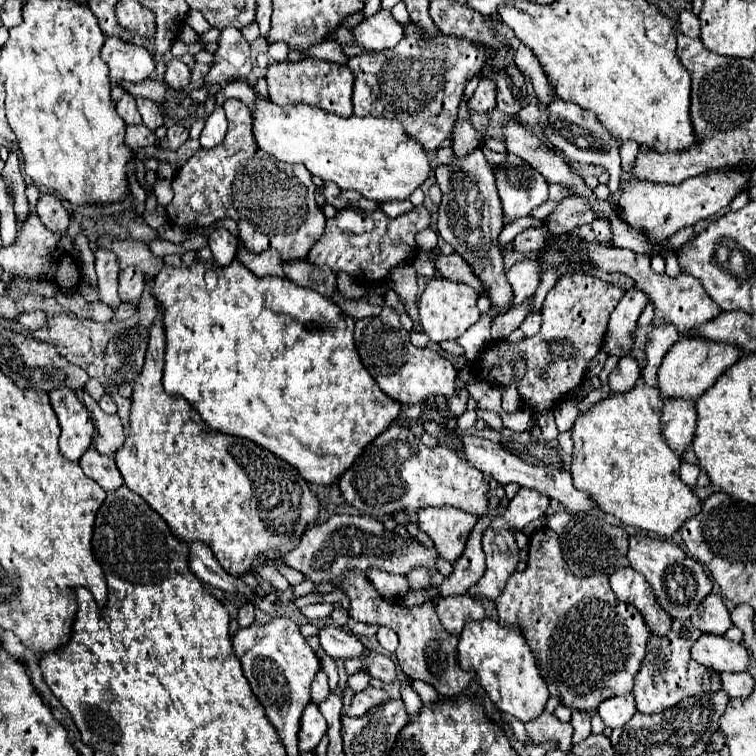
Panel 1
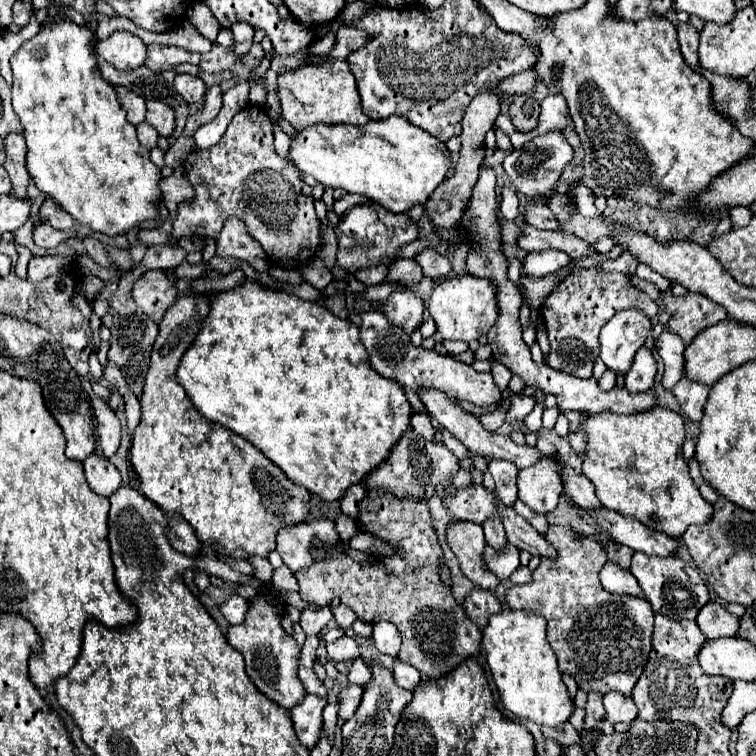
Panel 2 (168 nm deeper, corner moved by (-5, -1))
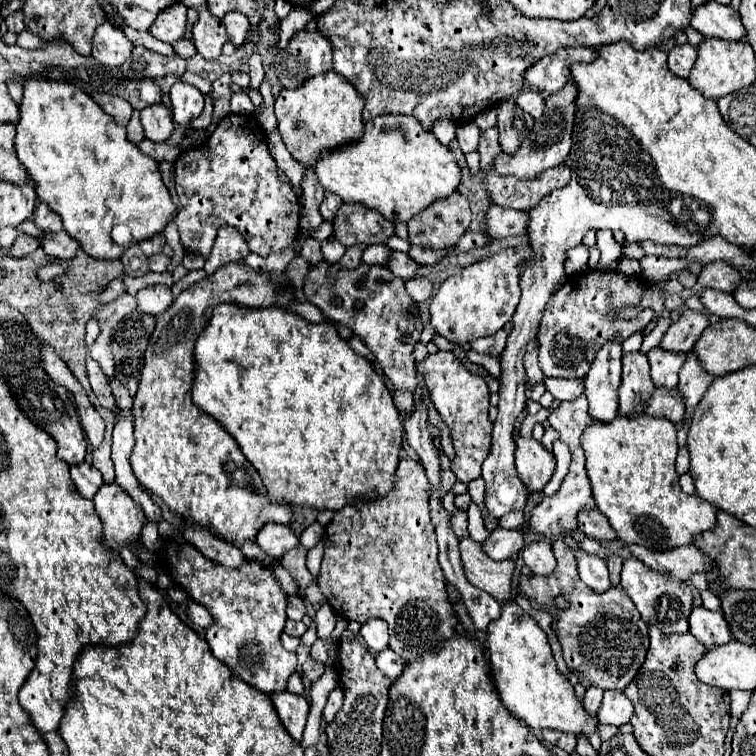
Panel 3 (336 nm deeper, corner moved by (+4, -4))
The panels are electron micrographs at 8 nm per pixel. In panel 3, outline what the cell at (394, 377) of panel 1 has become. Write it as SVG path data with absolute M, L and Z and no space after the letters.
M437 351L435 355L427 355L421 363L417 363L417 371L423 375L437 411L451 429L455 445L455 459L451 461L451 471L463 483L477 479L481 475L481 463L489 455L493 431L493 425L487 419L491 393L485 379L469 373L451 351Z

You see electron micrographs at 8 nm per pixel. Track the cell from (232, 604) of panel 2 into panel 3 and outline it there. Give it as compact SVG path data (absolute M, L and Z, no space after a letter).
M191 601L189 603L189 617L191 617L191 621L193 623L197 623L199 627L209 627L209 625L213 625L213 615L201 605L201 603L195 603L195 601Z

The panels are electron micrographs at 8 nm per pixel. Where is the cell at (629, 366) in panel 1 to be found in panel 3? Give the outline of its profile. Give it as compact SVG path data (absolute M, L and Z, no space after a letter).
M641 351L627 353L623 357L623 377L619 387L619 415L635 415L643 411L643 405L655 389L649 377L649 361Z

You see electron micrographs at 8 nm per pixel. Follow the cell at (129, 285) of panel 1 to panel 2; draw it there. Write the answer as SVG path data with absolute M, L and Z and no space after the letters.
M150 270L134 284L132 296L138 308L158 322L162 320L166 310L176 302L178 290L166 272Z

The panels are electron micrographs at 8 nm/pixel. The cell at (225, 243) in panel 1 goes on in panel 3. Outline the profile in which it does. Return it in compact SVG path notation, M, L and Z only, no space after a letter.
M223 225L217 233L211 255L207 257L203 269L207 271L207 275L211 275L215 269L219 269L227 263L241 261L247 253L249 253L249 247L247 247L243 235L239 235L239 231L235 231L233 227Z

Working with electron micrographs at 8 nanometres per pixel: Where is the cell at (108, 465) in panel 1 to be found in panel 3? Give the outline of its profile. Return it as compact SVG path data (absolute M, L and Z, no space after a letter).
M81 463L81 465L73 465L71 467L71 479L77 487L77 491L81 493L81 497L91 499L95 497L95 493L99 491L99 487L103 485L103 477L99 473L99 469L95 469L89 463Z

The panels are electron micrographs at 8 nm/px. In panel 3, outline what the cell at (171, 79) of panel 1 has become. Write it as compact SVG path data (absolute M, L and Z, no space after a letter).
M177 81L171 87L169 97L173 103L173 119L179 125L183 125L185 129L189 129L189 121L193 117L201 115L201 111L203 111L203 93L189 83Z

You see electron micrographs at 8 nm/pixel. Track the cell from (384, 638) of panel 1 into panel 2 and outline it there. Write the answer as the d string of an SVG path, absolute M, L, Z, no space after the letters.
M376 622L374 630L372 630L372 638L374 638L376 648L382 654L388 654L388 656L396 658L396 654L400 650L400 634L398 634L398 628L394 624Z

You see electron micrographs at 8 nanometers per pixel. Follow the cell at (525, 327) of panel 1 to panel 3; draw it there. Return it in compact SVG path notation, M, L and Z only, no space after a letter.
M545 377L543 383L545 383L547 391L551 391L551 395L555 399L559 399L559 401L573 401L573 399L577 399L585 391L585 379L563 381L563 379Z

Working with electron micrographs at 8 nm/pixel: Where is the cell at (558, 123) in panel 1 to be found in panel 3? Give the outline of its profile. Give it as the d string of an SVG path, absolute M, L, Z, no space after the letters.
M527 91L517 97L517 105L529 115L533 115L533 119L539 119L545 111L545 97L537 91Z

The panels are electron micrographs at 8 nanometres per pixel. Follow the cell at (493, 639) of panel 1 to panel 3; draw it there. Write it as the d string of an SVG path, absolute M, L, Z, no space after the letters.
M515 601L505 603L501 609L501 617L489 623L487 651L491 659L491 677L495 681L495 689L501 703L511 715L515 715L519 721L535 731L557 729L575 735L583 733L591 741L593 749L599 751L601 739L597 735L597 717L585 713L583 705L575 697L569 679L563 677L555 667L545 631Z

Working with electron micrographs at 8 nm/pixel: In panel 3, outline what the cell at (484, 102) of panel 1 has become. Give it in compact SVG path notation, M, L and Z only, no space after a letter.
M563 47L559 51L555 51L553 55L543 57L539 63L531 65L525 71L523 77L523 85L545 93L545 95L553 95L559 93L569 81L571 81L571 73L569 67L575 61L583 61L589 63L595 59L595 51L587 49L587 47Z

